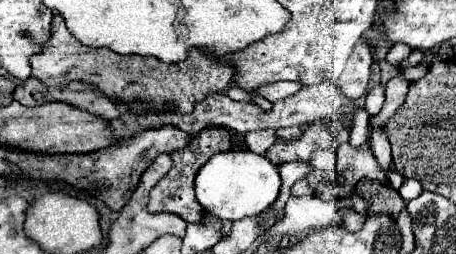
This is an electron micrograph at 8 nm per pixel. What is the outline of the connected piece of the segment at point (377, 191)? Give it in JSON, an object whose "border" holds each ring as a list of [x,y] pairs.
{"border":[[[361,178],[355,186],[355,192],[365,202],[369,202],[367,214],[389,214],[391,220],[397,220],[399,212],[405,208],[405,200],[397,190],[371,178]]]}

